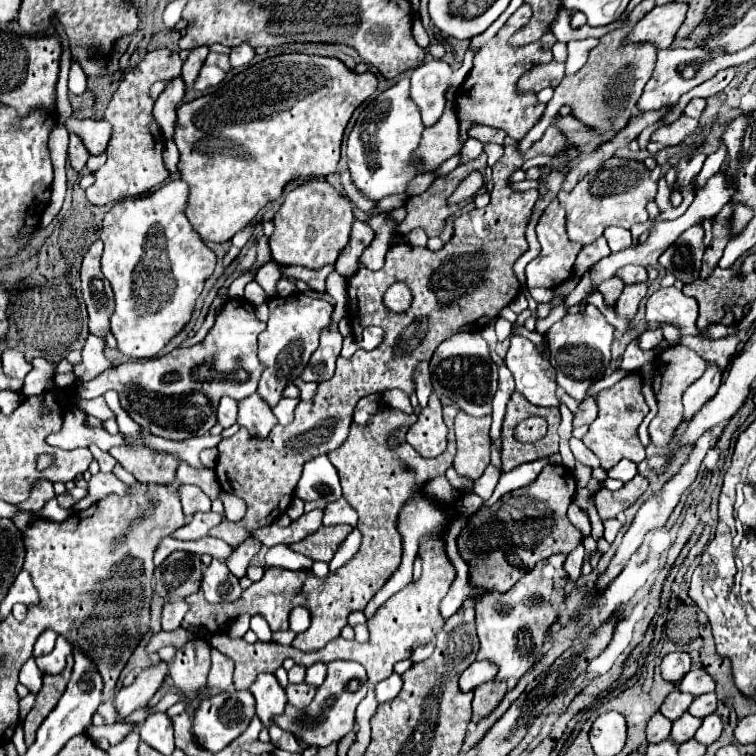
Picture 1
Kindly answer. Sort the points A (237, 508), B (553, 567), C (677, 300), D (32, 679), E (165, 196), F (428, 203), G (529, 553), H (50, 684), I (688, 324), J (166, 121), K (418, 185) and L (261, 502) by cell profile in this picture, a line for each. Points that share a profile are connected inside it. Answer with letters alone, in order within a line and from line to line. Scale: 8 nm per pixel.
A
B
C I
D
E
F
G
H
J
K
L

